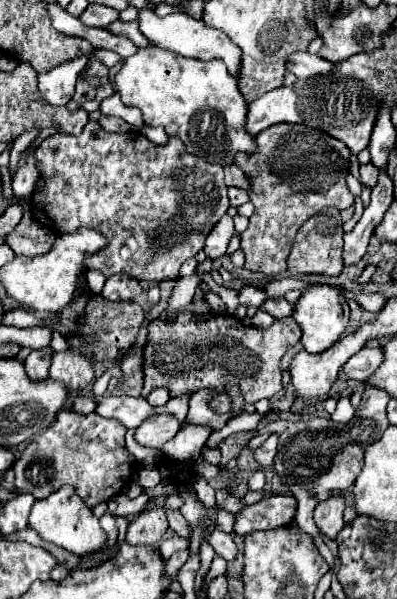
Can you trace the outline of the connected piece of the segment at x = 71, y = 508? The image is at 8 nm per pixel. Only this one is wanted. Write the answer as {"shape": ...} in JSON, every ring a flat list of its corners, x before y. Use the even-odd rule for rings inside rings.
{"shape":[[64,485,50,497,36,501,30,513,30,527,48,543,54,543,70,553,86,555,94,553,106,547,106,533,98,523,98,517,92,515,92,511,82,503,82,499,74,493,72,485]]}

